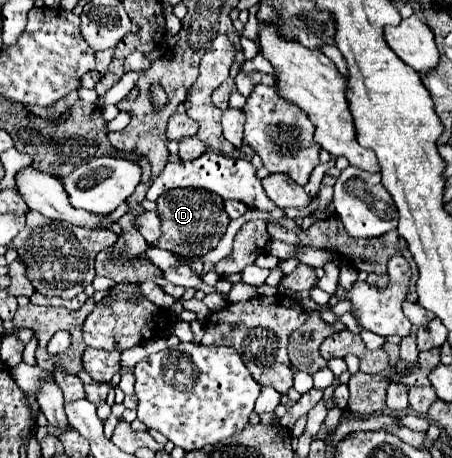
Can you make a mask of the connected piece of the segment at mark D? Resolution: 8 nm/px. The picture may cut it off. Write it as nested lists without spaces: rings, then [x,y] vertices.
[[[176,187],[176,189],[160,195],[156,199],[156,205],[158,205],[156,213],[160,215],[160,221],[162,221],[162,225],[160,225],[162,235],[156,243],[156,247],[166,249],[182,259],[196,259],[196,257],[202,257],[208,251],[216,249],[216,245],[224,237],[226,227],[230,223],[230,217],[224,211],[222,197],[212,191],[204,191],[204,189]]]

